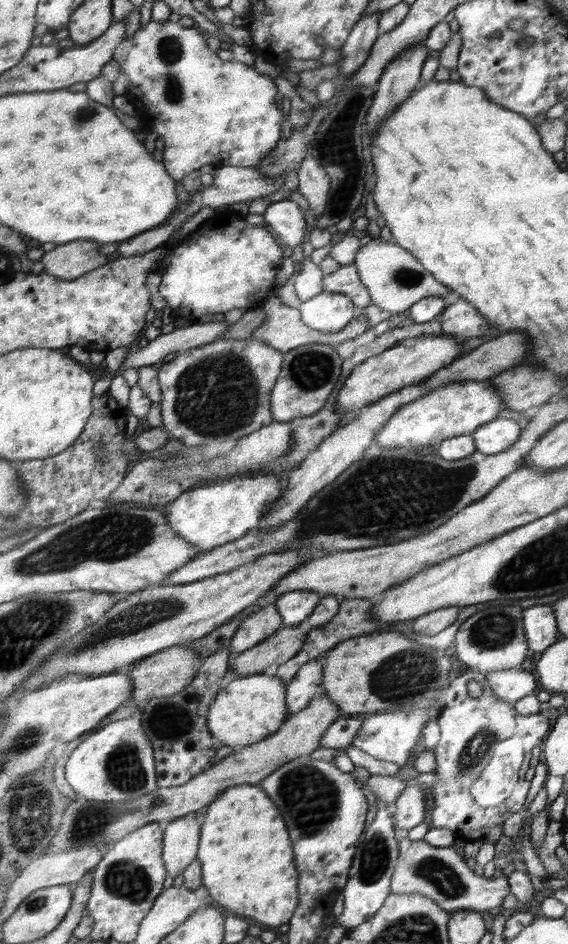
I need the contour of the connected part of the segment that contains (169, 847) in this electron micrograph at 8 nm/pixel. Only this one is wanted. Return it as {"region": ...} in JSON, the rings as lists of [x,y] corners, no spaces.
{"region":[[[192,813],[165,826],[165,863],[172,877],[182,876],[199,858],[205,815]]]}

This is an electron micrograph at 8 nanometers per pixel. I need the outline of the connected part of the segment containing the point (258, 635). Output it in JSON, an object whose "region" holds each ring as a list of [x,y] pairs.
{"region":[[[274,604],[246,617],[230,646],[232,652],[244,652],[272,637],[284,624],[280,611]]]}

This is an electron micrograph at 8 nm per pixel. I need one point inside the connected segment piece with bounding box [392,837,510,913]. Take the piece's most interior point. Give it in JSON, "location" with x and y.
{"location":[440,873]}

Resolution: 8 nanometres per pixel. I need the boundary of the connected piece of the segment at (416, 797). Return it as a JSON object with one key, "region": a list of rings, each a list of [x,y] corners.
{"region":[[[416,785],[406,787],[396,801],[396,812],[394,818],[397,819],[397,827],[402,830],[414,828],[424,822],[426,814],[426,796]]]}

